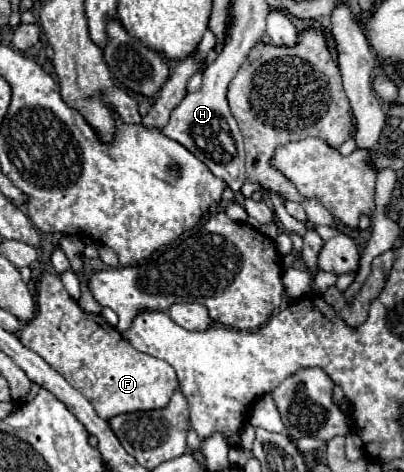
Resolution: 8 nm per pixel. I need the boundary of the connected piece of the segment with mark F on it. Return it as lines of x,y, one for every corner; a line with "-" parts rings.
43,275
39,285
39,309
37,315
27,321
27,325
19,333
21,343
41,355
49,367
53,367
57,373
61,373
69,385
73,385
77,391
81,391
95,407
97,415
101,419
111,419
121,413
131,411
147,411
147,409
161,409
169,403
169,387
179,387
175,369
151,355
145,355
133,347
125,339
121,339
119,331
111,327
101,315
89,315
85,313
65,291
59,275

